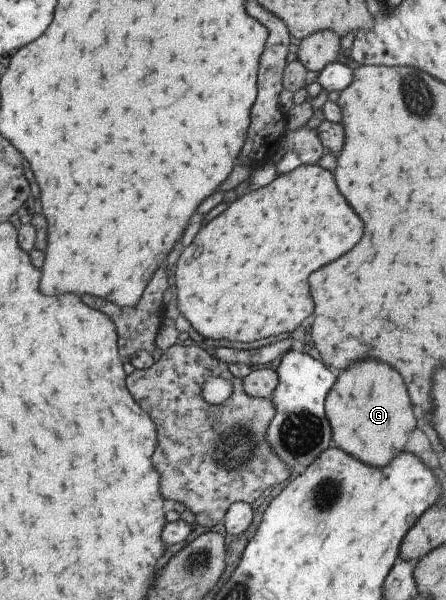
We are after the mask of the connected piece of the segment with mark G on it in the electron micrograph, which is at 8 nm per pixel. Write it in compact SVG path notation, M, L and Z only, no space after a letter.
M374 358L356 360L348 368L335 372L335 376L324 400L324 413L332 428L334 444L364 464L388 464L390 454L396 456L404 450L408 434L416 424L402 378L388 364Z

